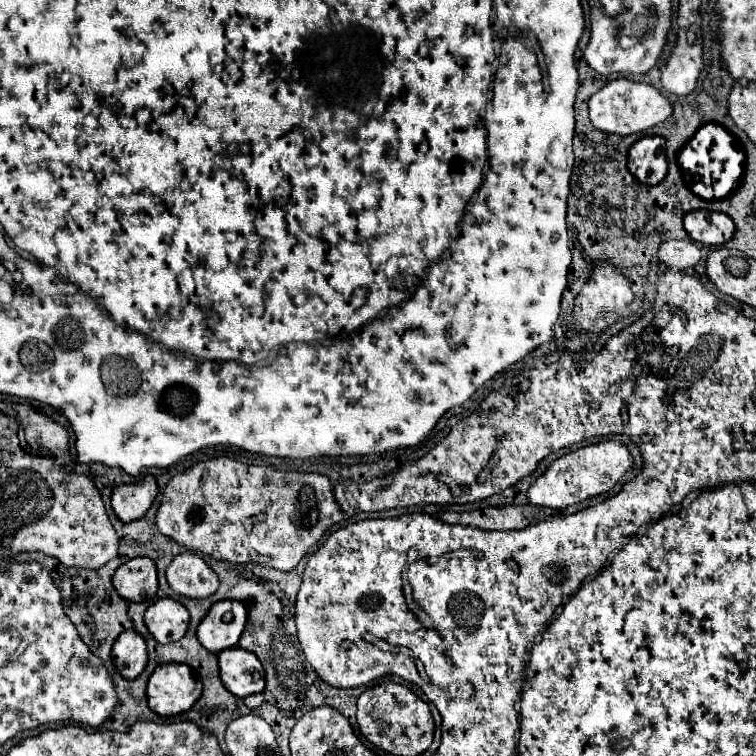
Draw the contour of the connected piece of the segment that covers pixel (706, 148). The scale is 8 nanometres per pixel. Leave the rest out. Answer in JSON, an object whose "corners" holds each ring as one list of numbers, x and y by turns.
{"corners":[[708,123,681,149,681,169,685,173,685,184,695,195,713,200,725,198,737,189,743,176,745,155,734,148,734,141,734,136,723,126]]}

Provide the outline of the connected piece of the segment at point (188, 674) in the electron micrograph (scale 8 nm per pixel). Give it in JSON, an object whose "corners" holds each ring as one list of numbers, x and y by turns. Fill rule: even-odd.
{"corners":[[159,665,147,683,147,703,161,717,173,717,189,711,201,697,203,685,189,665]]}

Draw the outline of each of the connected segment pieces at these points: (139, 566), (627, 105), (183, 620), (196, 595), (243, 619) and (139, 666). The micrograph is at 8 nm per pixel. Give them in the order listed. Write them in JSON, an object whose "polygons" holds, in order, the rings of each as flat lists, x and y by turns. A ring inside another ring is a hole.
{"polygons":[[[135,557,123,563,113,575,113,587,127,601,149,601,157,593,157,569,149,557]],[[615,79,607,83,601,91,591,95,589,99,589,119,593,127,603,133,615,133,615,135,641,133,657,123,663,123,671,113,673,113,671,103,653,85,635,83,627,79]],[[159,599,145,611,145,625,161,645,179,641,189,625,189,611,175,599]],[[181,553,167,567,169,587,189,599,205,599,213,595,219,587,215,571,193,553]],[[217,601,209,609,209,613,203,617,203,621,197,627,197,639,199,643,211,651,211,653,221,653,225,649,231,649,237,645,243,629,247,623,247,611,241,605,241,601],[231,611,233,621,225,623,223,615]],[[135,631,121,633,121,637,117,637,117,641,113,643,111,659,123,679,139,677,147,665,147,647,143,637]]]}

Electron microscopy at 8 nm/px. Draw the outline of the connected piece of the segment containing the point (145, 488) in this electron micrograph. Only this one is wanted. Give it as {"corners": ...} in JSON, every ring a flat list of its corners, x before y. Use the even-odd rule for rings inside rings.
{"corners":[[147,475,145,479,137,481,137,483,115,487,113,495,111,495,111,507,121,521,129,523,147,513,155,495,157,495,155,477]]}

